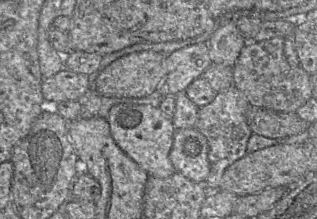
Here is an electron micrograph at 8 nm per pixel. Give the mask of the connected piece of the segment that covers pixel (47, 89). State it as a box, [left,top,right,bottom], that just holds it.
[41,69,90,106]

